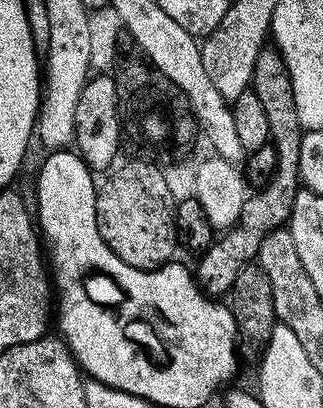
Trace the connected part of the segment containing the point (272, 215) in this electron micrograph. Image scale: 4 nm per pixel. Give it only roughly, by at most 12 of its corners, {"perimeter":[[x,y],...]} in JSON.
{"perimeter":[[260,51],[251,90],[266,112],[277,168],[195,266],[228,296],[267,233],[288,224],[304,130],[288,67]]}

